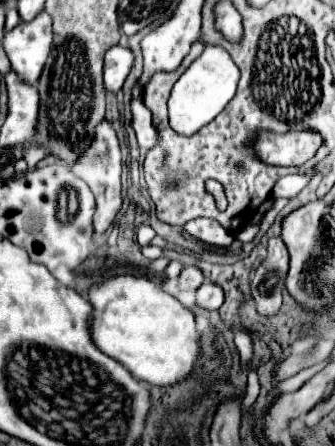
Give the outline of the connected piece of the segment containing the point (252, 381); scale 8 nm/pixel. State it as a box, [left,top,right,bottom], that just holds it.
[241,371,260,413]

